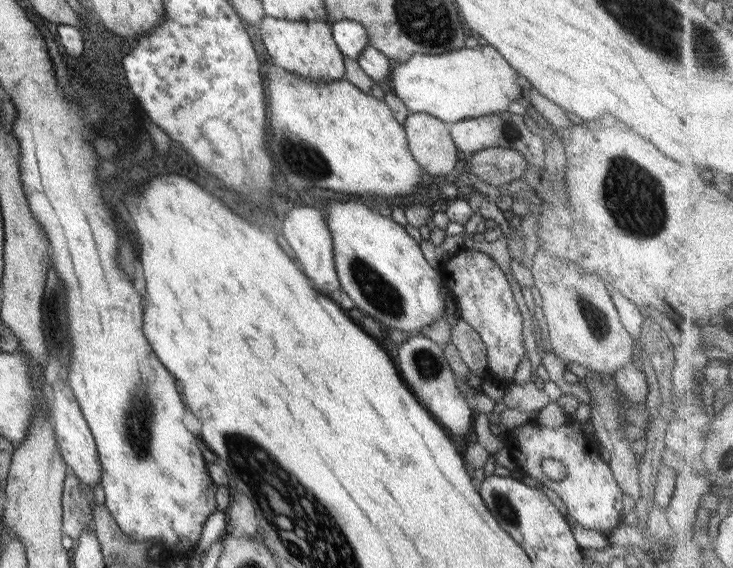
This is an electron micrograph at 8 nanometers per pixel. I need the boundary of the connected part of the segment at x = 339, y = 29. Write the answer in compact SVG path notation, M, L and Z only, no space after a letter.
M342 19L330 25L333 39L343 56L350 58L350 60L357 60L362 51L369 45L365 26L356 20L348 19Z

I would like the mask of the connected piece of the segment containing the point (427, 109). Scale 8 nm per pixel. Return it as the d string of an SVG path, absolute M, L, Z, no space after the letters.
M492 46L462 48L442 56L414 54L412 60L392 68L392 94L398 96L411 113L426 113L445 123L464 122L504 111L522 117L532 111L532 85L520 76Z

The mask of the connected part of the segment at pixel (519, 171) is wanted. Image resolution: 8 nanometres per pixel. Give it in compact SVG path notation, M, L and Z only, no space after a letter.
M494 147L470 155L466 168L486 184L498 187L522 178L528 165L528 160L520 152Z

